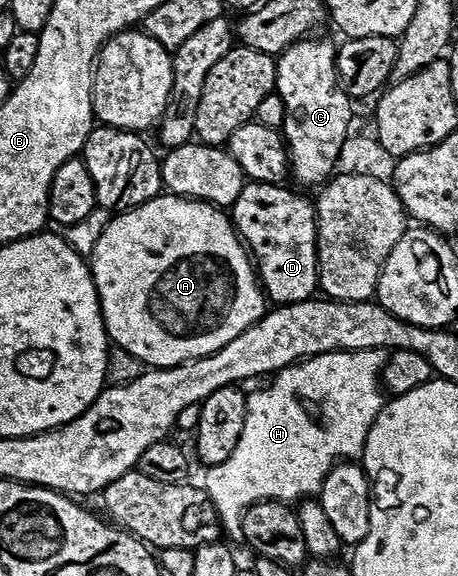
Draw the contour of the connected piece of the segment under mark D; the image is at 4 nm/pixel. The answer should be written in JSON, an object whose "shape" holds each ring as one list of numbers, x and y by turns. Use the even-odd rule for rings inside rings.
{"shape":[[247,180,228,209,234,228,260,270,269,300,278,305,311,300,320,289,316,205,311,198,309,201,296,190,286,187,272,181]]}

